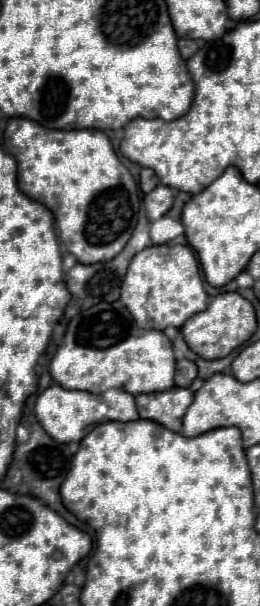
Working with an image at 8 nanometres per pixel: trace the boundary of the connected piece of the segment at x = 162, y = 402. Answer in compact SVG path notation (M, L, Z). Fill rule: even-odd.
M172 387L162 393L136 395L136 407L138 407L140 419L156 421L166 429L180 433L182 417L188 405L192 403L192 399L194 399L194 393L190 389Z

